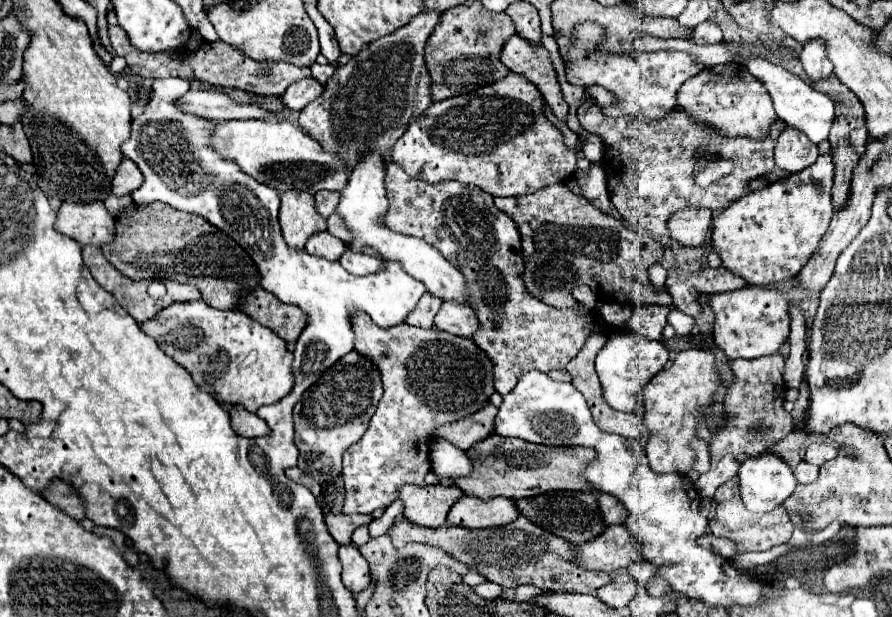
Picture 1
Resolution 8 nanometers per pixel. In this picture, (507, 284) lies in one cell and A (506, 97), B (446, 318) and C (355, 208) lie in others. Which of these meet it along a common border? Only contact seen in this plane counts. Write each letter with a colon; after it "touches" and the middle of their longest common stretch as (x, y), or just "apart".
A: touches (441, 181)
B: touches (477, 319)
C: touches (421, 239)

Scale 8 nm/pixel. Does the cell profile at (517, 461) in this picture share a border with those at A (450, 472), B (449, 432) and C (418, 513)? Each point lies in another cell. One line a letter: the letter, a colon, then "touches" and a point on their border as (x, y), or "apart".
A: touches (471, 470)
B: touches (479, 440)
C: touches (458, 486)

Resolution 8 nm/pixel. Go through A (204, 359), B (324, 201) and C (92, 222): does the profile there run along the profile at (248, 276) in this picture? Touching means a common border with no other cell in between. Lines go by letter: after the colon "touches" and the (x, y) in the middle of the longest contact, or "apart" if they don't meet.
A: touches (215, 308)
B: apart
C: touches (114, 234)

